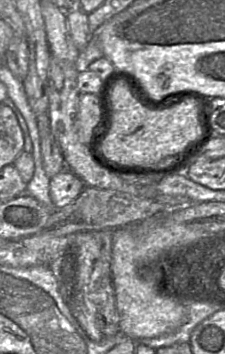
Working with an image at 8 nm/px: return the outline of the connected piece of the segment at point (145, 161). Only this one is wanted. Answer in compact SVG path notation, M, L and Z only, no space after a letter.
M123 80L117 81L109 90L109 125L96 144L100 157L122 165L164 167L201 135L200 107L196 100L185 99L164 110L151 110L141 105Z

